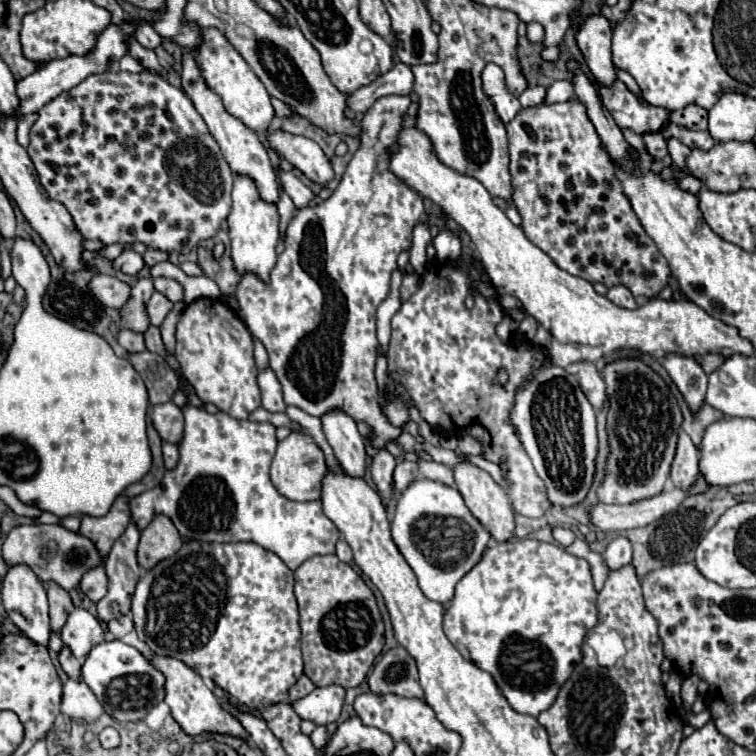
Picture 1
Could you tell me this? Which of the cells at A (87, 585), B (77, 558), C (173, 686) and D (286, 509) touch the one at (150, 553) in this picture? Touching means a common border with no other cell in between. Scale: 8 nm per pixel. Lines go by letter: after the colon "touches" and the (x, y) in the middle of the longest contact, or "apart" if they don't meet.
A: apart
B: apart
C: apart
D: touches (169, 519)

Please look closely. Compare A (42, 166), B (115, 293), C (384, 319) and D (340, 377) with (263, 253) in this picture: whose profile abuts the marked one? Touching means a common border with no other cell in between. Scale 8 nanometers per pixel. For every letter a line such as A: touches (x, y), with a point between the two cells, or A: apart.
A: touches (230, 199)
B: apart
C: apart
D: touches (257, 277)

